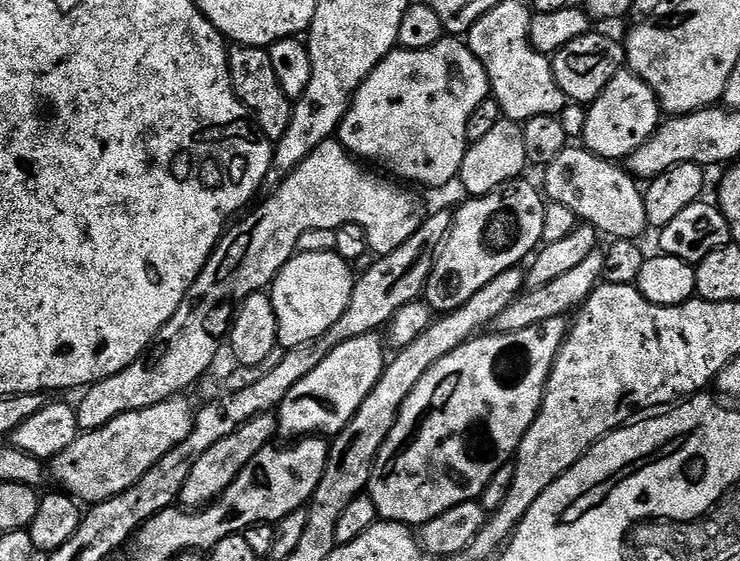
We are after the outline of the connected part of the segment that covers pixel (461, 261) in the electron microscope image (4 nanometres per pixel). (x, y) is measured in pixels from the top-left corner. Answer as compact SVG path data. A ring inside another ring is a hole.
M527 178L511 180L490 194L465 201L460 209L455 209L452 230L428 279L426 303L436 314L458 310L470 302L486 282L494 282L502 270L523 265L523 260L527 261L542 244L546 200L541 189Z

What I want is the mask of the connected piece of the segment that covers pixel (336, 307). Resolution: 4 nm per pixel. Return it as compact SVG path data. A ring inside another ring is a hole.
M335 251L300 252L282 266L270 285L274 314L278 318L278 344L281 349L302 348L326 334L350 306L354 273L349 261Z

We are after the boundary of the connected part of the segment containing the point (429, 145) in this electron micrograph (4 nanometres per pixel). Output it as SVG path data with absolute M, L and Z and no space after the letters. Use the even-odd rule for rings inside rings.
M445 38L434 46L426 46L426 50L397 47L374 66L360 89L352 95L352 105L342 118L338 139L353 157L385 168L389 172L385 173L397 181L421 184L424 188L444 188L459 177L462 158L469 146L466 124L470 122L470 114L474 114L489 96L486 70L463 39Z

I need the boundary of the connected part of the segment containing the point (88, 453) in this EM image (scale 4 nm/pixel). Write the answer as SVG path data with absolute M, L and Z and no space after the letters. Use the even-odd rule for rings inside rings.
M184 394L171 396L161 404L137 412L124 412L92 432L81 431L80 437L70 442L62 454L52 457L51 479L53 476L63 491L88 506L122 494L137 484L142 474L146 474L146 470L150 470L171 448L188 437L194 421L194 407L188 398Z

